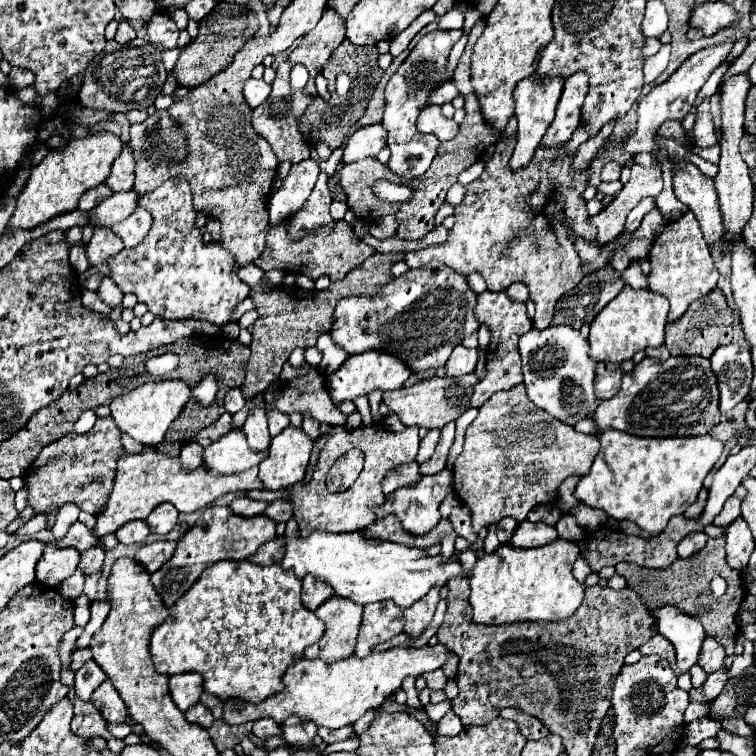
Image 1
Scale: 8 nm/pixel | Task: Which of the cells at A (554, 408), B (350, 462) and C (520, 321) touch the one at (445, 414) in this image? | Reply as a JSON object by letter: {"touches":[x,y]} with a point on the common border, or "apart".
{"A":"apart","B":"apart","C":{"touches":[472,394]}}

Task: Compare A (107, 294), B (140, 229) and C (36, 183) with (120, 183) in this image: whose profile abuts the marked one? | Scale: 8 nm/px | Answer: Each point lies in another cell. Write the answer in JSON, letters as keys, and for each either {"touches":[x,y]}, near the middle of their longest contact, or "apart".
{"A":"apart","B":"apart","C":{"touches":[112,163]}}

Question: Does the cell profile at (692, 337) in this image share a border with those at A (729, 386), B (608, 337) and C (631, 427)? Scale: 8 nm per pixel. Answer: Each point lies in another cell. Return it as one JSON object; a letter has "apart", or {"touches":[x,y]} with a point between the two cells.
{"A":{"touches":[718,348]},"B":{"touches":[664,333]},"C":{"touches":[690,356]}}

